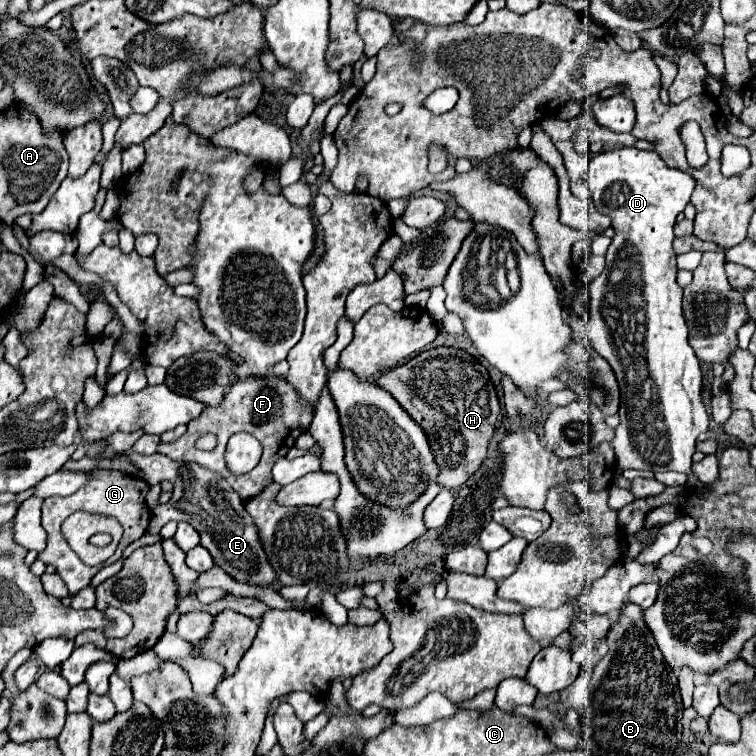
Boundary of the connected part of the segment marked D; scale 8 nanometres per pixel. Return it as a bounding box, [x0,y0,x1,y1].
[586,148,710,492]

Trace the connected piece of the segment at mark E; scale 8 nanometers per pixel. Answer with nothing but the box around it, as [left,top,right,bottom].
[126,450,276,586]

